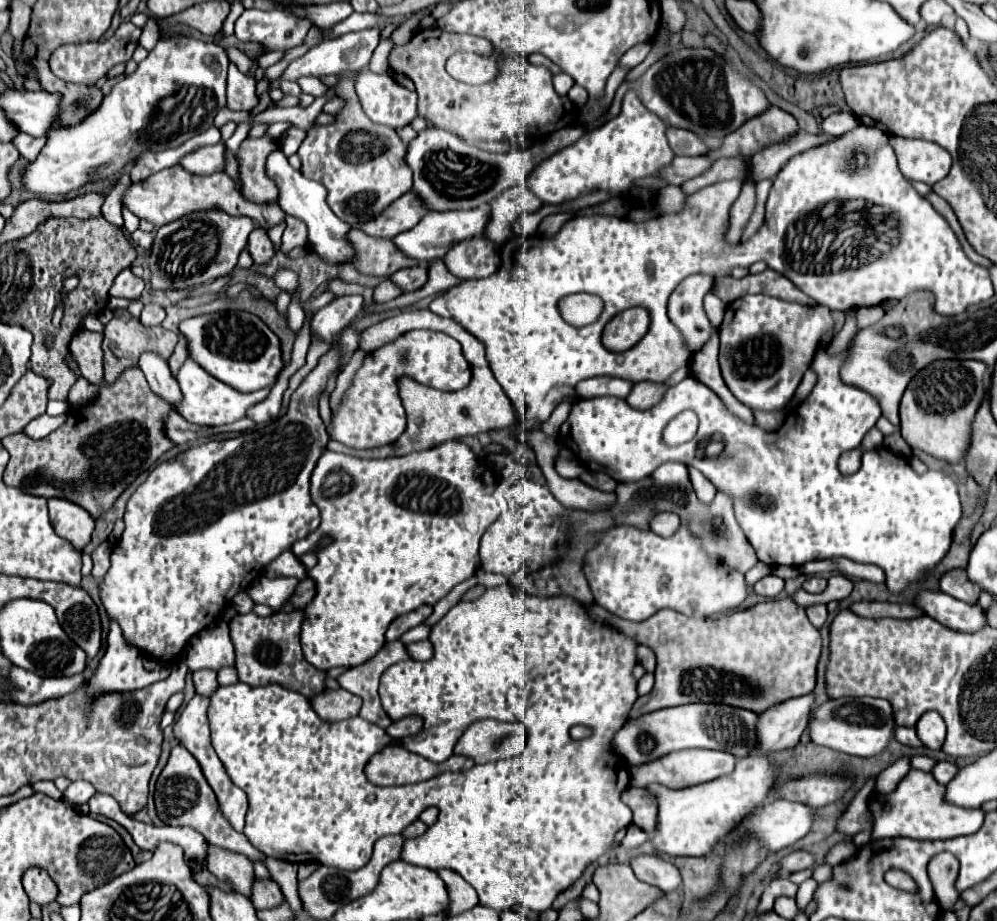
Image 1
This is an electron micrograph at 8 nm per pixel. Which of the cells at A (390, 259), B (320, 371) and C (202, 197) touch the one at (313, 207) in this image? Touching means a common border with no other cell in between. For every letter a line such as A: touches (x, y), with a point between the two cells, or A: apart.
A: touches (353, 246)
B: apart
C: touches (281, 208)

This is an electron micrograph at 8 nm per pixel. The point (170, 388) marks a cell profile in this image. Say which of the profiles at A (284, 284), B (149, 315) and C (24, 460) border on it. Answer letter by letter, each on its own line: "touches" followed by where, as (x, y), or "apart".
A: apart
B: apart
C: touches (151, 388)

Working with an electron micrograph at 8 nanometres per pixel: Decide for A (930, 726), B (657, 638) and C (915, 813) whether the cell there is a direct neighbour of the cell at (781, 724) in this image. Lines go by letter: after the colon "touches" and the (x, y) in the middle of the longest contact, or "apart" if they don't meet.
A: apart
B: touches (784, 700)
C: apart

